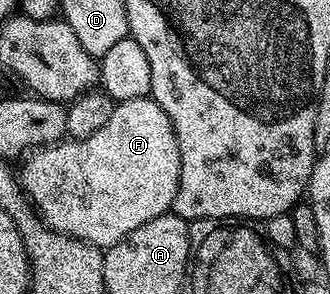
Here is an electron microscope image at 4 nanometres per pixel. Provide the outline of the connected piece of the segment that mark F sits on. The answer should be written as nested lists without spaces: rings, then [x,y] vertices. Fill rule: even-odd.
[[[150,96],[118,102],[101,131],[80,141],[64,139],[42,146],[23,163],[17,176],[43,222],[100,247],[116,245],[141,223],[168,212],[174,206],[181,175],[173,123]]]

